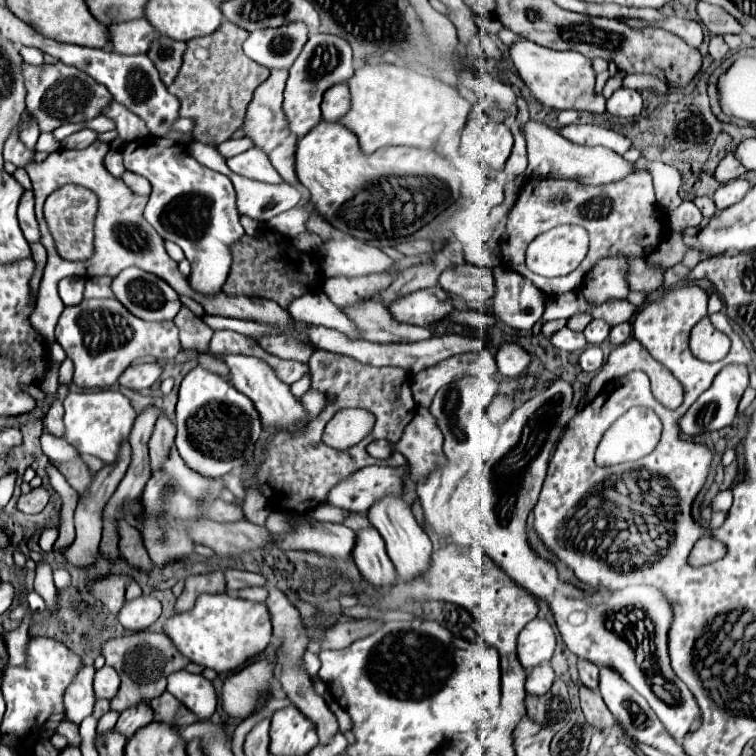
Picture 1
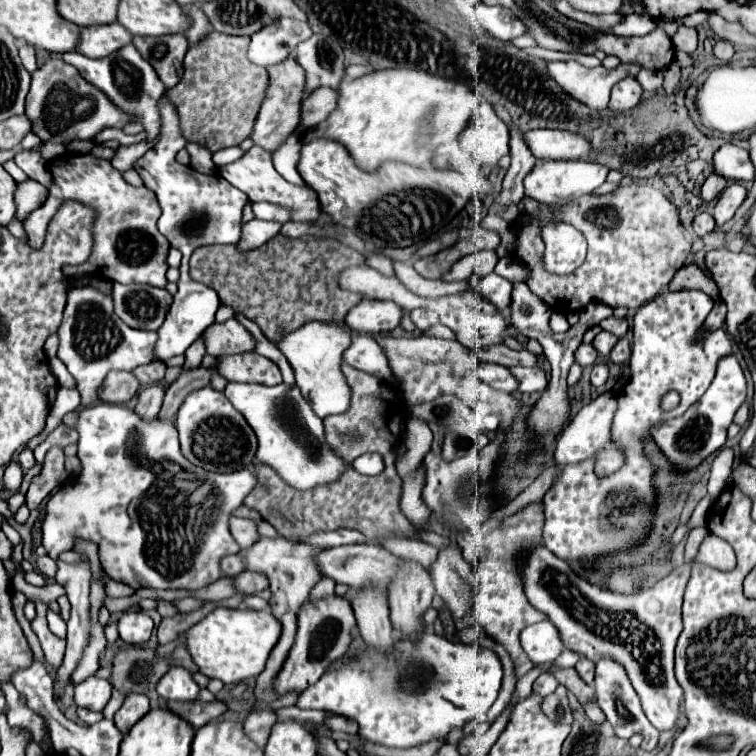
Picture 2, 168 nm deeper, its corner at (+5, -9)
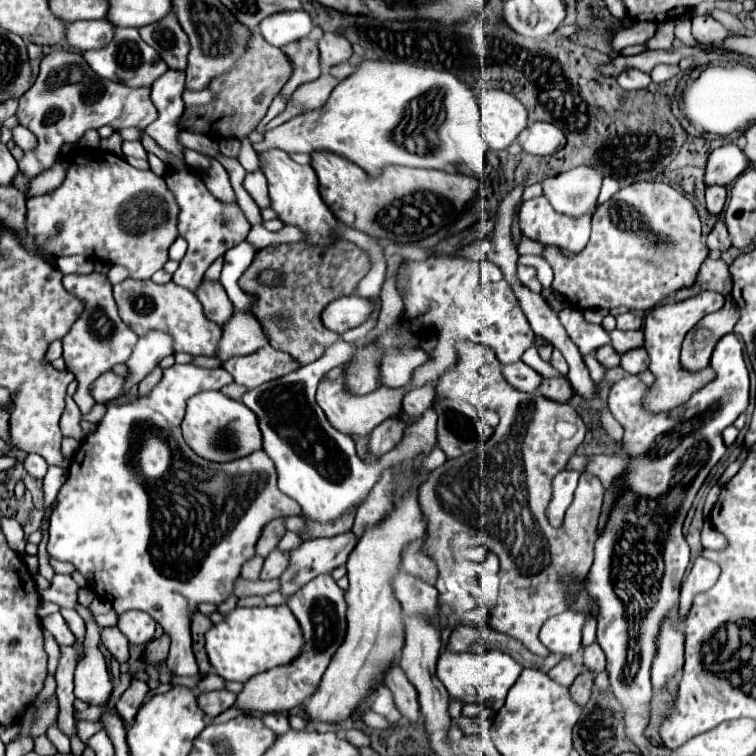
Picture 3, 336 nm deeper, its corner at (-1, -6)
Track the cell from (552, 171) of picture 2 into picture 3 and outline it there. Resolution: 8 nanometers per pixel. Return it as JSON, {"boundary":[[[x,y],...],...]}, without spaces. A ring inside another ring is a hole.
{"boundary":[[[580,165],[568,169],[556,177],[546,177],[542,181],[544,197],[550,205],[564,215],[584,215],[592,213],[602,185],[602,173],[594,167]]]}

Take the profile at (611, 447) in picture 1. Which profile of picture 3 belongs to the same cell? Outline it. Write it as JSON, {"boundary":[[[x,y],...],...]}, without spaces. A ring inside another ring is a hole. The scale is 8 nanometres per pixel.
{"boundary":[[[734,333],[718,341],[710,365],[716,371],[716,379],[696,391],[684,407],[664,415],[652,415],[642,409],[640,399],[648,387],[636,375],[616,381],[608,393],[608,405],[612,405],[612,415],[624,427],[628,455],[588,455],[586,463],[586,473],[596,475],[604,489],[610,489],[612,479],[620,473],[626,471],[628,475],[628,489],[618,499],[604,533],[596,541],[588,591],[600,603],[596,641],[606,653],[610,689],[624,711],[626,735],[638,749],[648,745],[644,729],[650,721],[650,665],[656,627],[668,611],[678,607],[680,583],[690,561],[682,523],[710,469],[726,453],[722,431],[746,411],[750,399],[742,343]]]}

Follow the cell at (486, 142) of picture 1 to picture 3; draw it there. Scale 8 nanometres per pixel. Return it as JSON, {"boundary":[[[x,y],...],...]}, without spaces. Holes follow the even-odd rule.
{"boundary":[[[486,89],[478,95],[480,135],[492,151],[508,149],[528,125],[524,105],[506,91]]]}

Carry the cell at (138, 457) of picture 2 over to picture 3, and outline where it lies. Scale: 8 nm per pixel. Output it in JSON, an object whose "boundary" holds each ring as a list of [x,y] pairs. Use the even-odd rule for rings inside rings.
{"boundary":[[[176,363],[176,365],[164,369],[164,377],[154,387],[152,395],[138,397],[134,403],[126,403],[126,405],[108,403],[106,415],[102,417],[102,421],[96,425],[94,433],[84,437],[80,451],[76,451],[74,461],[68,467],[68,479],[62,485],[62,489],[58,491],[56,503],[50,513],[48,553],[60,561],[70,561],[72,565],[76,565],[76,569],[80,569],[80,573],[88,579],[88,585],[94,589],[94,593],[108,599],[118,615],[126,613],[128,609],[140,609],[140,611],[146,611],[148,615],[152,615],[152,619],[156,619],[164,627],[164,631],[168,635],[172,635],[172,647],[170,647],[170,655],[166,659],[166,665],[178,677],[196,677],[198,675],[198,665],[196,665],[196,657],[192,653],[192,641],[190,641],[190,613],[196,611],[198,603],[220,603],[232,595],[232,587],[234,587],[236,577],[240,575],[240,567],[246,559],[250,559],[254,555],[256,539],[258,539],[262,527],[270,519],[276,519],[280,515],[298,515],[300,513],[300,505],[276,487],[276,469],[274,469],[272,459],[268,459],[268,455],[264,451],[256,451],[254,455],[248,455],[246,459],[238,459],[232,463],[212,463],[212,461],[198,457],[182,439],[180,423],[184,417],[186,401],[190,397],[194,397],[196,393],[220,390],[228,383],[232,383],[232,377],[222,367],[202,369],[202,367],[194,367],[194,365],[178,365]]]}

